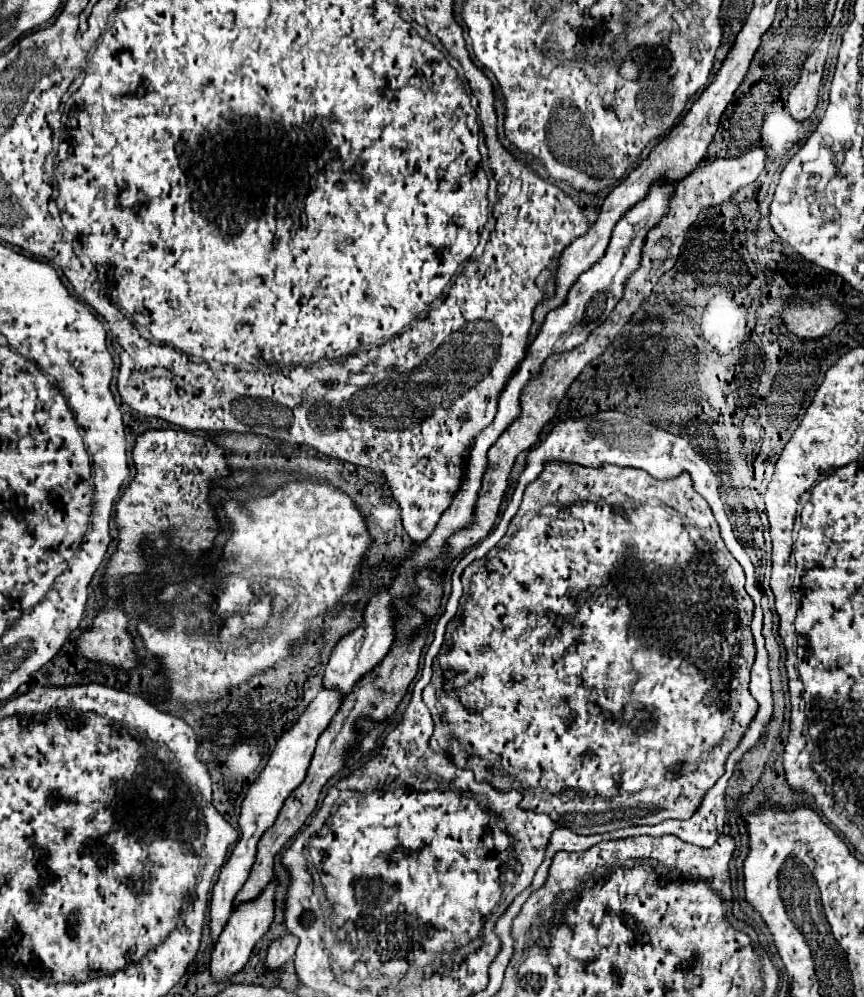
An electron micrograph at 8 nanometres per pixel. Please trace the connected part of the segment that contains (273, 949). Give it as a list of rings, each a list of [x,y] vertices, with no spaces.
[[[288,934],[288,936],[280,936],[274,942],[270,942],[268,946],[268,956],[266,956],[266,968],[268,970],[278,970],[282,968],[286,962],[290,962],[294,958],[296,946],[300,940],[296,940],[296,936]]]

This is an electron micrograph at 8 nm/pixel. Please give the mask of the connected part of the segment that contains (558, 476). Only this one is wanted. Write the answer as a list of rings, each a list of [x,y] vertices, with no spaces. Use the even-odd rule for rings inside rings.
[[[548,462],[540,476],[524,490],[524,500],[512,518],[508,536],[504,536],[484,560],[476,560],[476,572],[470,578],[468,594],[462,598],[460,610],[448,628],[450,642],[444,640],[444,648],[440,650],[442,656],[436,656],[432,666],[434,674],[426,688],[426,700],[432,698],[428,708],[434,720],[430,748],[446,752],[458,768],[468,768],[468,758],[476,758],[476,780],[486,780],[500,792],[510,788],[518,790],[522,794],[520,808],[530,808],[530,798],[526,794],[538,798],[540,792],[552,792],[552,796],[556,796],[556,792],[560,792],[560,796],[564,796],[564,792],[576,792],[580,800],[616,800],[616,796],[632,796],[632,792],[640,792],[640,788],[676,784],[680,776],[718,780],[724,774],[724,760],[728,760],[732,748],[740,744],[740,736],[744,736],[758,712],[758,704],[748,690],[756,646],[750,632],[752,612],[748,612],[748,604],[740,600],[740,592],[746,590],[740,588],[740,576],[728,576],[732,564],[728,564],[728,556],[724,556],[720,530],[708,502],[694,490],[688,500],[668,500],[668,504],[664,504],[664,500],[656,496],[656,488],[664,488],[664,482],[668,484],[668,480],[656,480],[654,476],[648,476],[648,472],[640,472],[640,468],[620,468],[612,464],[604,464],[604,468],[580,468],[580,464]],[[572,494],[578,496],[578,500],[572,500]],[[528,512],[540,512],[540,516],[524,520]],[[704,536],[712,536],[712,540],[704,544]],[[716,564],[720,564],[724,576],[704,584],[704,576],[716,572]],[[670,632],[686,634],[672,634],[674,644],[670,648]],[[696,652],[712,652],[712,656],[704,658],[716,660],[700,666],[696,664]]]

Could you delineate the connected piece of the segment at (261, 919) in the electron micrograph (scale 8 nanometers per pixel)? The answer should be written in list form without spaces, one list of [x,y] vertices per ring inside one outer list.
[[[274,876],[270,880],[268,886],[264,886],[264,892],[260,892],[260,896],[256,900],[248,900],[244,904],[234,906],[228,926],[224,926],[222,934],[218,936],[214,948],[212,948],[212,960],[210,960],[210,972],[216,980],[224,980],[228,974],[240,972],[244,968],[244,964],[250,960],[252,948],[254,944],[268,932],[272,920],[274,920],[274,896],[276,896],[276,888],[278,888],[278,878]]]

